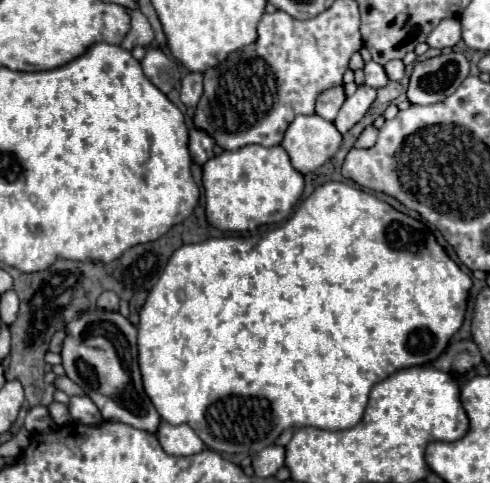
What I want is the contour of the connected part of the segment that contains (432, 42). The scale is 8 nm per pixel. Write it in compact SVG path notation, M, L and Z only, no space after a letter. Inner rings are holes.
M446 18L442 20L426 38L426 44L430 48L452 48L460 42L460 22L458 18Z

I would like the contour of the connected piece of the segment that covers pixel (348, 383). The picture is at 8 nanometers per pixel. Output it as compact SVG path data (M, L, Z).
M326 182L300 204L292 218L262 236L224 236L200 244L184 244L170 256L160 280L148 292L148 298L140 308L138 364L144 392L152 404L156 404L162 420L192 426L208 448L226 454L256 454L270 446L282 430L292 426L314 426L324 430L352 428L360 422L374 384L402 368L428 364L444 352L448 340L462 326L470 286L470 276L448 258L426 224L394 210L390 204L364 190L342 182Z

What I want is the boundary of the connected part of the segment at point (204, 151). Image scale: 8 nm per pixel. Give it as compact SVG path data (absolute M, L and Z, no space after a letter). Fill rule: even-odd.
M200 128L190 130L190 154L192 154L196 164L202 166L206 160L210 160L214 156L212 148L214 148L214 138L212 136L208 136Z

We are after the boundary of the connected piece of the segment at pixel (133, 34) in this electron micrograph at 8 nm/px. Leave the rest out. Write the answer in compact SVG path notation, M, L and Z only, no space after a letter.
M134 10L132 12L132 28L126 34L126 38L122 40L122 48L124 50L132 50L134 46L148 48L152 42L154 42L154 30L152 30L148 18L140 10Z

